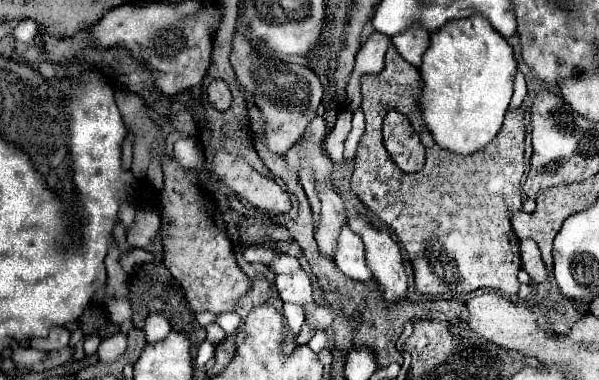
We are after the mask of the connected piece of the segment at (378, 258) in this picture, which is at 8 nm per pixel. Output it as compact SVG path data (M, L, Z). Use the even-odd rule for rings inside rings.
M360 218L348 220L348 226L364 240L366 262L378 284L384 288L384 298L388 302L404 298L408 284L398 244L390 238L388 232L378 230Z

